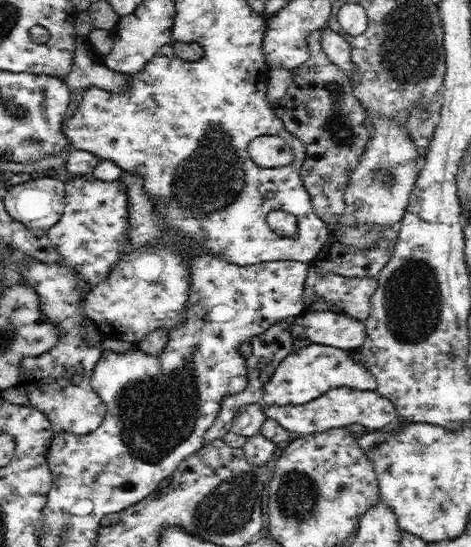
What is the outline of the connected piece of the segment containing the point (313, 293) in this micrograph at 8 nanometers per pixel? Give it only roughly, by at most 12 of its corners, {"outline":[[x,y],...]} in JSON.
{"outline":[[310,264],[304,312],[369,317],[377,278],[321,275]]}

